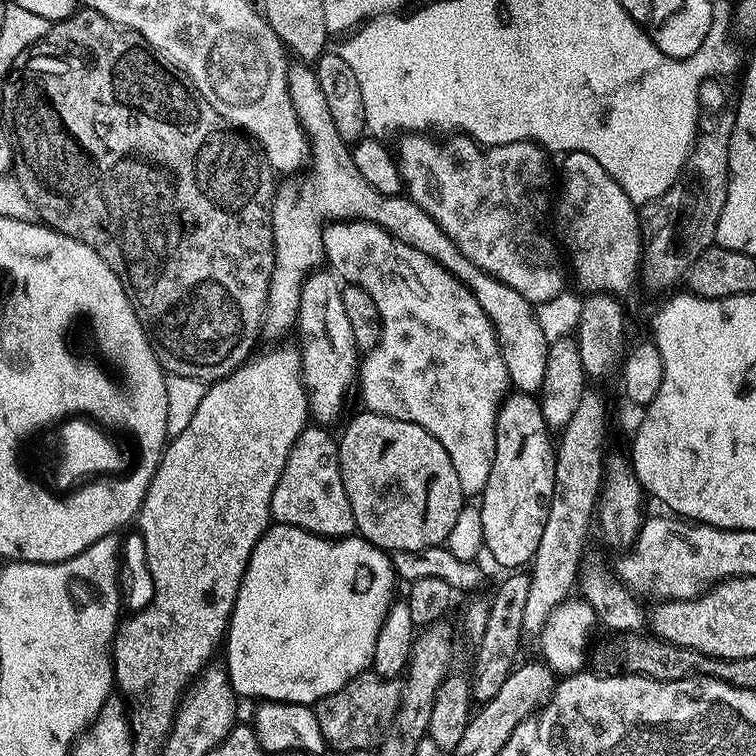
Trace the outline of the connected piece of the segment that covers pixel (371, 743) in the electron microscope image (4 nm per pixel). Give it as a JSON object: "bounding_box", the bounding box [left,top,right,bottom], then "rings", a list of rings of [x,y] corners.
{"bounding_box":[314,670,398,754],"rings":[[[369,670],[356,676],[346,686],[326,694],[326,698],[316,701],[314,711],[318,726],[324,735],[325,745],[329,749],[337,748],[344,754],[350,754],[356,748],[375,749],[392,722],[398,707],[397,697],[392,696],[389,681]]]}

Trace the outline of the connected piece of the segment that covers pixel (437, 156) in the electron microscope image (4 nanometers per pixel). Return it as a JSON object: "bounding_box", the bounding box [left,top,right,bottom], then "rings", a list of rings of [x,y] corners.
{"bounding_box":[394,132,566,306],"rings":[[[420,132],[401,136],[394,155],[396,165],[400,167],[400,177],[404,180],[403,191],[408,199],[422,206],[422,210],[438,222],[440,229],[458,246],[458,250],[462,250],[462,254],[466,254],[466,258],[470,258],[470,262],[474,262],[474,266],[518,290],[518,294],[533,306],[545,304],[565,291],[566,268],[560,265],[562,252],[550,231],[550,209],[554,204],[552,168],[548,165],[550,156],[540,144],[519,140],[481,146],[467,134],[448,134],[445,140],[431,140],[428,134]]]}

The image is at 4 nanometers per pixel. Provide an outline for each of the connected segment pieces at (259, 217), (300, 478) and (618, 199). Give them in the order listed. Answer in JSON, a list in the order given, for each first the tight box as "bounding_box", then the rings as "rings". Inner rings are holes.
[{"bounding_box":[3,7,276,382],"rings":[[[81,7],[64,20],[55,21],[38,43],[27,48],[17,58],[16,65],[8,72],[3,84],[3,119],[10,129],[14,152],[18,157],[14,164],[14,175],[28,201],[36,207],[37,217],[55,232],[61,232],[64,236],[90,246],[90,250],[94,250],[98,258],[102,258],[102,262],[106,262],[106,266],[114,270],[114,274],[118,274],[134,306],[138,322],[148,335],[150,346],[165,373],[215,382],[236,371],[249,359],[248,354],[256,339],[261,339],[264,308],[268,304],[268,287],[276,265],[271,209],[274,192],[271,187],[268,189],[264,185],[264,180],[260,177],[262,156],[254,147],[253,141],[223,120],[218,110],[208,105],[185,79],[184,71],[168,56],[163,56],[152,48],[150,42],[142,38],[142,34],[98,14],[92,8]],[[220,286],[238,286],[240,300],[232,306],[230,300],[226,300],[226,294],[222,294],[224,290]]]},{"bounding_box":[270,426,356,538],"rings":[[[324,426],[304,427],[302,434],[294,442],[294,446],[286,458],[286,466],[278,478],[278,486],[274,486],[270,510],[272,511],[272,520],[277,524],[298,526],[316,536],[339,538],[353,535],[356,532],[356,523],[354,522],[354,510],[350,510],[350,498],[346,498],[346,490],[342,486],[340,445],[337,437],[331,436],[328,432],[331,431]]]},{"bounding_box":[554,152,642,292],"rings":[[[569,152],[563,160],[564,185],[561,188],[559,185],[558,199],[554,204],[554,232],[559,243],[566,249],[567,259],[568,256],[572,259],[571,275],[573,272],[577,282],[588,292],[612,290],[615,284],[630,283],[633,277],[637,277],[642,255],[637,205],[624,193],[622,186],[618,186],[615,178],[602,170],[602,162],[598,162],[598,158],[585,152]]]}]

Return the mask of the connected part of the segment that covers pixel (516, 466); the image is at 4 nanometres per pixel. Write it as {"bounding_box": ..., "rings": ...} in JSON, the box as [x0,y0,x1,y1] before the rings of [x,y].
{"bounding_box":[478,392,556,570],"rings":[[[516,392],[504,397],[504,403],[500,405],[500,412],[496,415],[494,466],[490,466],[490,478],[486,478],[486,486],[478,500],[482,514],[484,548],[502,567],[508,568],[504,570],[520,570],[531,565],[532,556],[542,539],[542,530],[546,530],[546,518],[552,505],[556,481],[556,450],[554,436],[550,433],[552,432],[540,408],[540,400],[535,395]]]}

